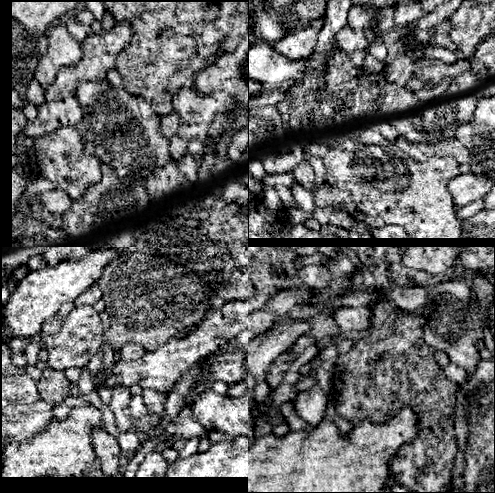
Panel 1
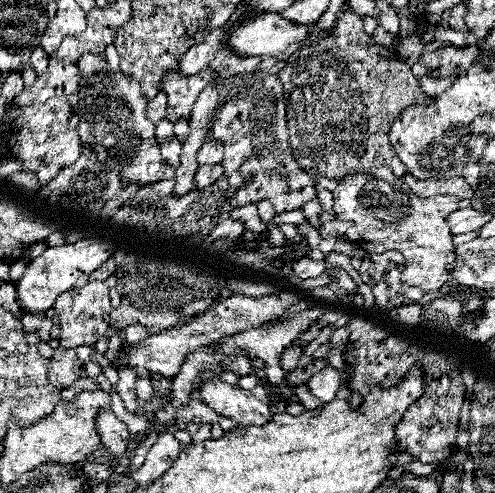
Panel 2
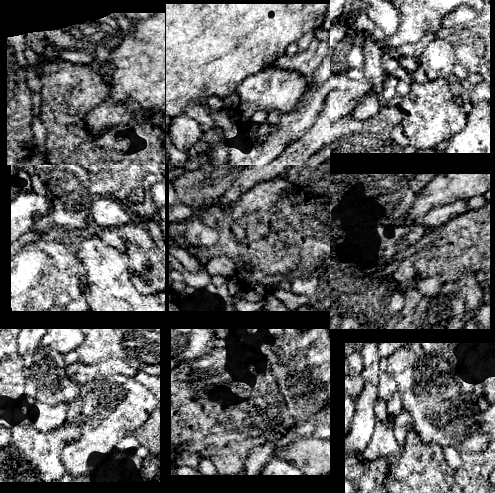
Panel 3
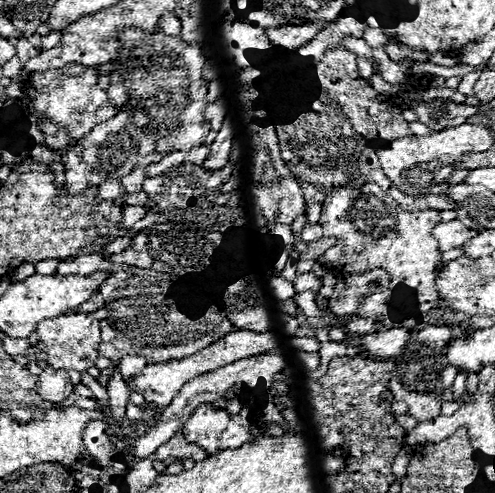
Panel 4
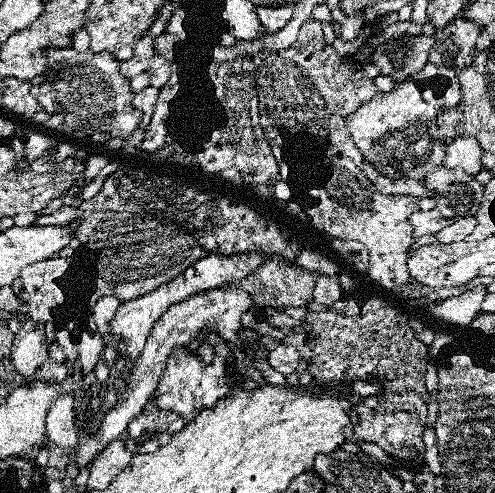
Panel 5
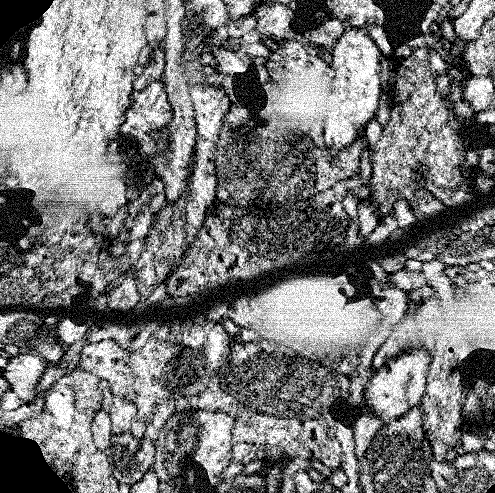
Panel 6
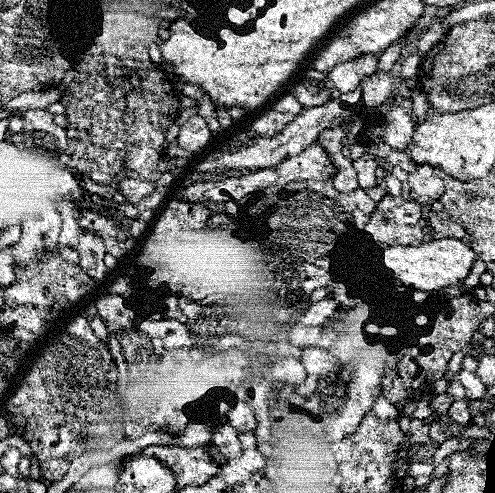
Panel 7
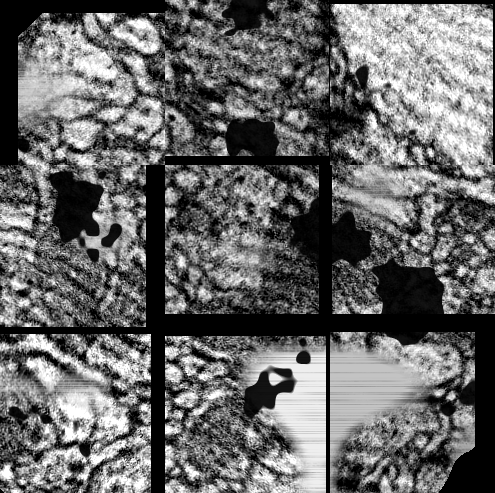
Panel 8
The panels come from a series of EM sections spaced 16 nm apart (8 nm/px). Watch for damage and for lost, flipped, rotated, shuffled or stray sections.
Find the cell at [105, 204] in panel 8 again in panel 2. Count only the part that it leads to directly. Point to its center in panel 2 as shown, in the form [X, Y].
[389, 219]

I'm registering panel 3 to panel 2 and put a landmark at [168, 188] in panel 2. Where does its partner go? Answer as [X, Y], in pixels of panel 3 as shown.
[381, 348]

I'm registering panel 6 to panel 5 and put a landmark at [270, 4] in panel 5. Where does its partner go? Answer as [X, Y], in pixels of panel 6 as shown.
[375, 442]

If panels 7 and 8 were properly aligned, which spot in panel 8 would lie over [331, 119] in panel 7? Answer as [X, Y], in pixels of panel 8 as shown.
[441, 190]

